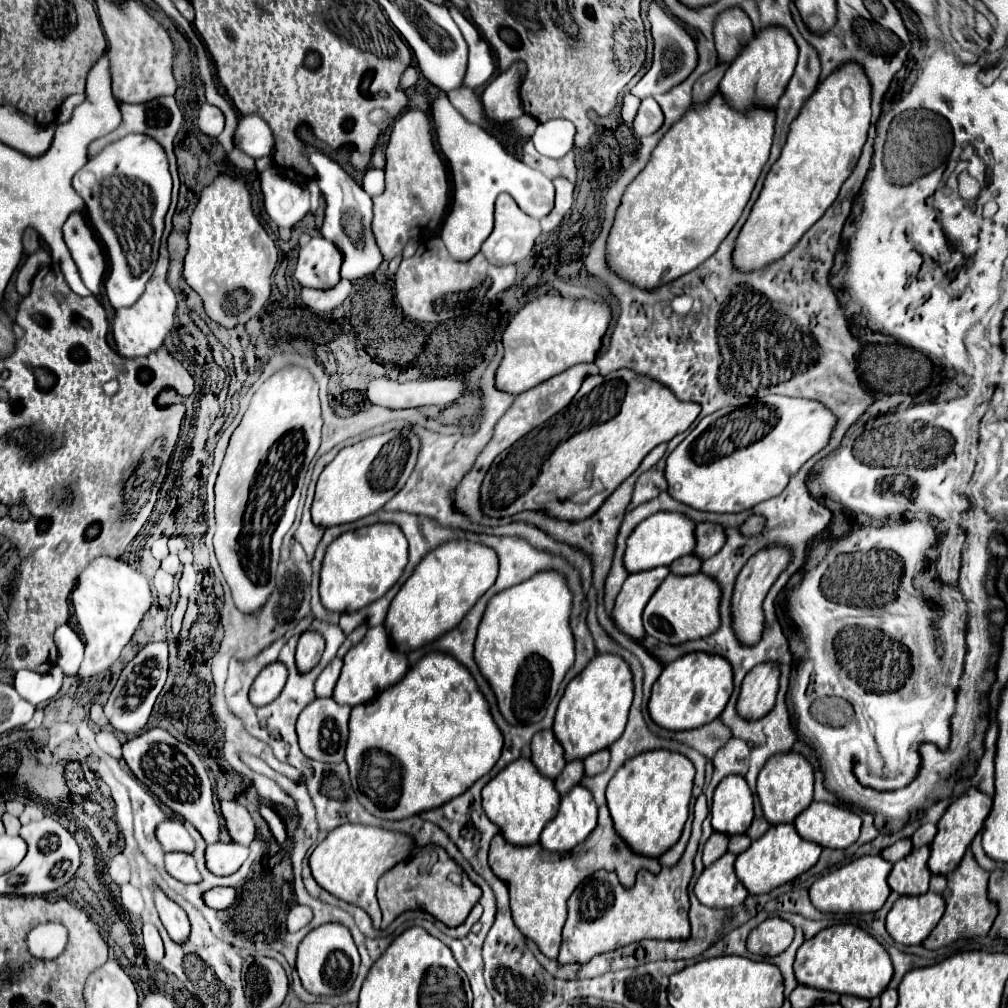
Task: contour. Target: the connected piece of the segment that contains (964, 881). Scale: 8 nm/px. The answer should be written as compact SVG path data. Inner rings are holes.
M966 851L962 863L956 867L956 871L948 873L948 887L944 891L946 901L946 913L932 931L932 935L922 943L926 949L940 949L946 947L958 939L972 939L972 937L984 937L988 935L994 919L996 919L996 905L988 901L986 887L988 887L988 873L978 867L976 859L972 857L972 851Z

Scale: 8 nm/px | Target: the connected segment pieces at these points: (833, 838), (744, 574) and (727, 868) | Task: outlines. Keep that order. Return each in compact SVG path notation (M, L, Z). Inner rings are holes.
M812 801L794 821L802 839L828 849L846 849L856 843L860 837L860 823L856 813L824 801Z
M768 545L764 549L760 549L756 555L752 555L748 559L748 563L744 565L744 569L740 571L738 579L736 579L736 587L734 587L734 595L732 595L732 617L734 617L734 631L736 637L742 643L756 643L756 639L760 639L762 627L764 627L764 613L762 613L762 601L766 597L766 593L770 591L770 587L776 583L776 579L780 577L780 573L792 563L792 551L790 547L780 547L780 545Z
M734 853L722 855L712 867L706 867L694 885L694 893L702 905L728 909L744 903L748 889L734 873Z

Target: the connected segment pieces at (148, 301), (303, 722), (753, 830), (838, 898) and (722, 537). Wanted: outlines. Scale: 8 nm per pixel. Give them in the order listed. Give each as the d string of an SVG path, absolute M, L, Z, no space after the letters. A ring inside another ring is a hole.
M160 253L154 275L146 283L144 295L138 299L136 305L128 309L116 311L114 317L114 341L116 341L116 351L124 357L140 357L140 355L150 355L156 351L166 335L170 333L174 325L174 313L176 313L176 295L166 283L166 271L168 271L168 253Z
M316 697L312 703L308 703L296 721L296 735L302 753L310 759L324 763L342 761L344 745L348 739L348 715L350 715L350 707L336 703L332 697Z
M760 817L760 819L754 819L752 821L752 825L750 825L750 829L748 829L748 835L750 835L750 839L758 839L758 837L762 837L766 831L768 831L768 823L766 823L766 819L764 817Z
M864 855L814 881L810 887L810 901L822 913L874 913L890 895L890 887L886 883L890 869L892 865L880 855Z
M704 521L696 525L696 549L694 555L700 555L700 559L708 559L716 555L726 543L726 533L722 525Z

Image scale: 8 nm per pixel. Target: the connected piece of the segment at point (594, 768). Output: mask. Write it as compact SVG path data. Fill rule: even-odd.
M602 749L602 751L592 753L590 757L584 759L586 775L598 775L600 771L604 771L608 767L608 761L610 761L610 751L608 749Z

